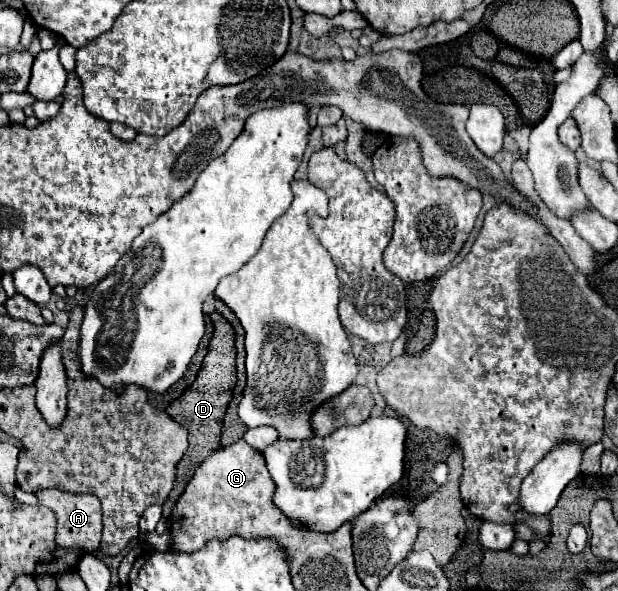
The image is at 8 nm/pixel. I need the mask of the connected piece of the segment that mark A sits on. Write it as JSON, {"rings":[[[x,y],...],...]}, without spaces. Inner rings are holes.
{"rings":[[[44,489],[36,493],[38,503],[50,507],[56,513],[58,519],[58,533],[56,543],[62,547],[80,547],[84,551],[96,551],[100,545],[102,535],[102,509],[100,499],[94,495],[82,495],[82,493],[66,493],[60,489]]]}

